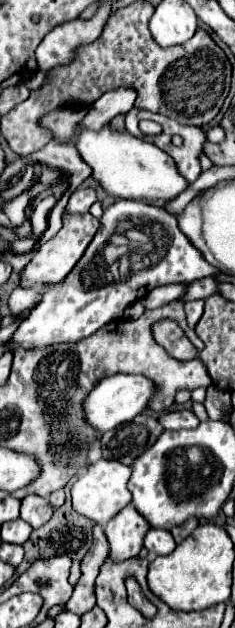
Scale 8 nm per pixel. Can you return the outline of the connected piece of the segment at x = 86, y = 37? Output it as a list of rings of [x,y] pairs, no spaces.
[[[94,17],[90,21],[66,21],[56,25],[38,45],[35,51],[38,69],[42,71],[64,65],[70,61],[74,49],[86,41],[98,39],[104,25],[104,17]]]

